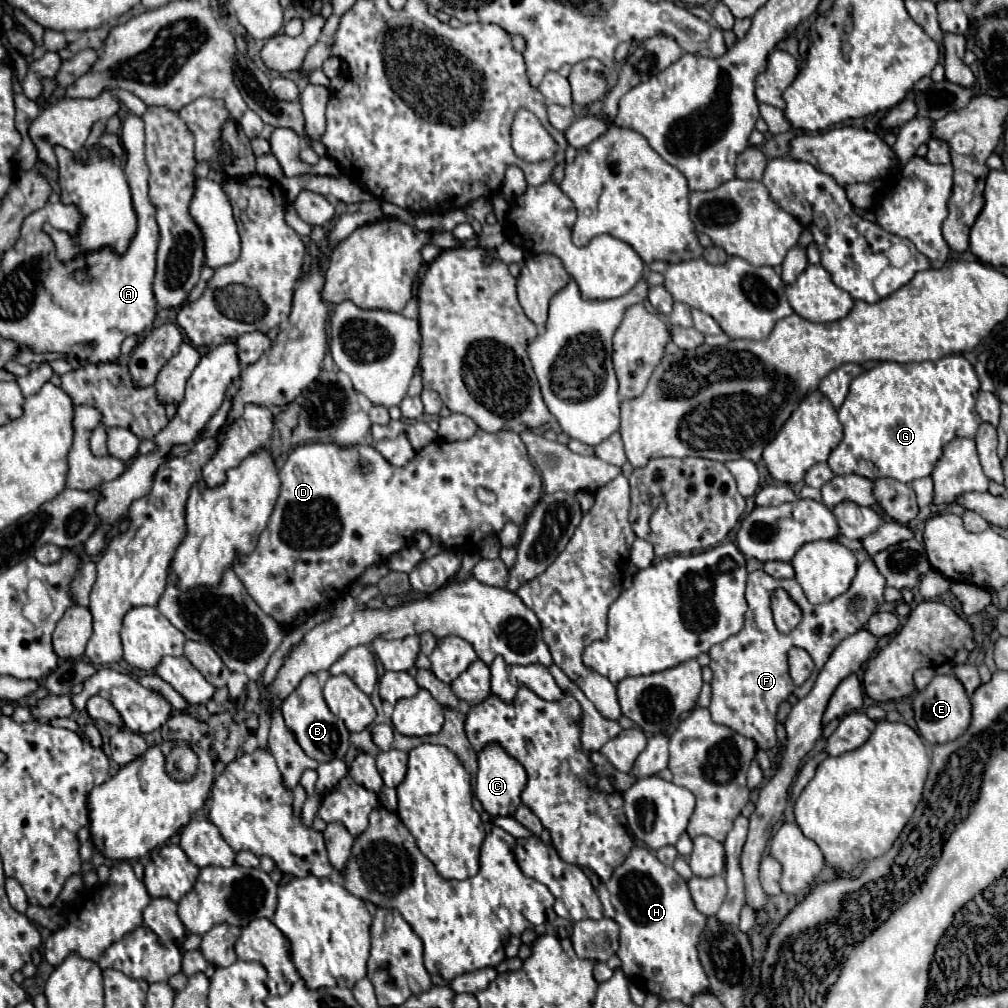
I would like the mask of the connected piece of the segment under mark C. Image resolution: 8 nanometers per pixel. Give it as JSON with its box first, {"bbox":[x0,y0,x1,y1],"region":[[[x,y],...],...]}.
{"bbox":[475,745,527,817],"region":[[[487,745],[479,753],[479,773],[477,773],[477,785],[475,795],[481,801],[483,809],[497,817],[497,815],[513,815],[517,807],[521,805],[521,793],[527,785],[527,773],[519,761],[509,757],[499,745]]]}

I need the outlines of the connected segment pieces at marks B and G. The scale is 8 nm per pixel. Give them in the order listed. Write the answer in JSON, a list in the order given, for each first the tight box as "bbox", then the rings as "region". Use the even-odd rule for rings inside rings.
[{"bbox":[281,675,349,763],"region":[[[307,675],[301,685],[283,701],[281,707],[283,719],[287,729],[295,735],[299,747],[319,763],[323,761],[333,761],[333,759],[343,759],[347,749],[349,749],[349,731],[345,729],[345,723],[333,715],[323,699],[321,693],[321,683],[315,675]]]},{"bbox":[829,355,981,483],"region":[[[947,355],[937,361],[921,363],[879,363],[853,379],[849,395],[839,409],[843,425],[843,439],[829,455],[829,467],[835,475],[857,473],[861,477],[877,479],[891,477],[901,483],[911,483],[927,477],[941,457],[943,447],[955,437],[975,437],[981,419],[975,411],[979,395],[979,379],[973,365],[963,355]]]}]

